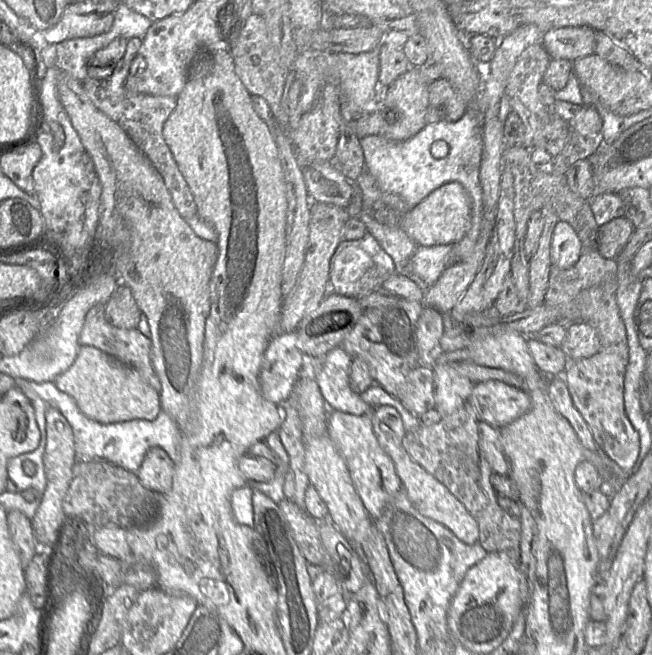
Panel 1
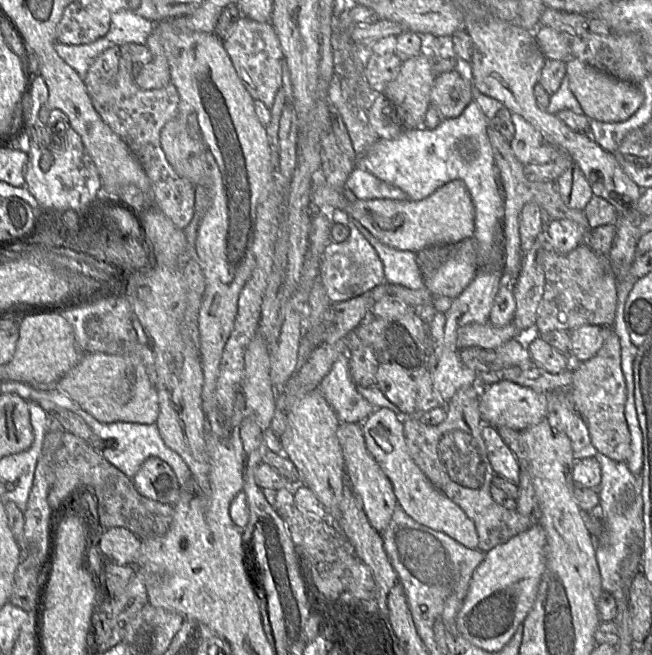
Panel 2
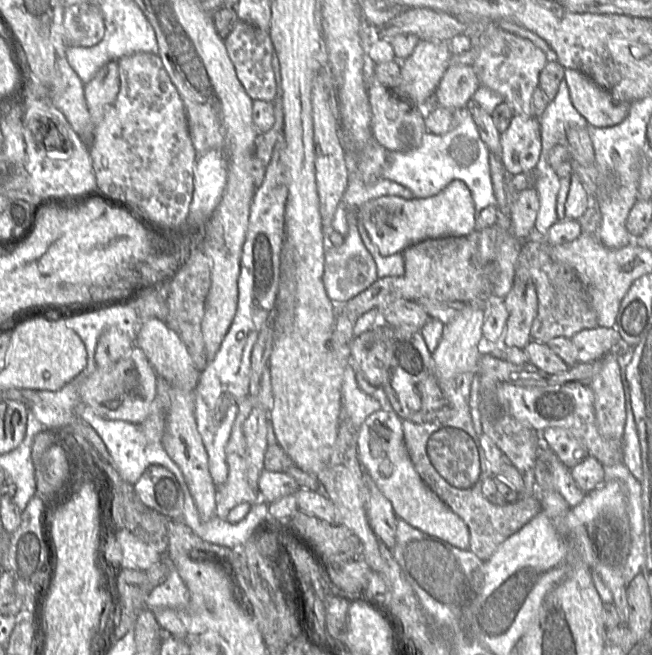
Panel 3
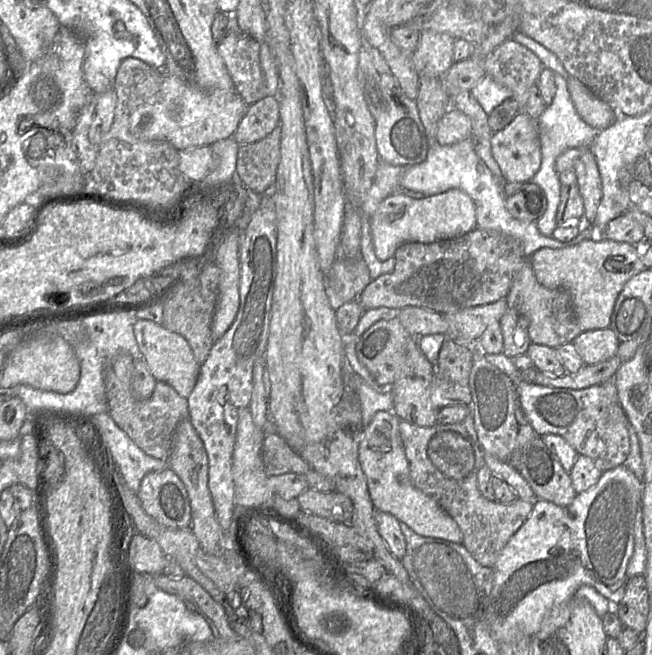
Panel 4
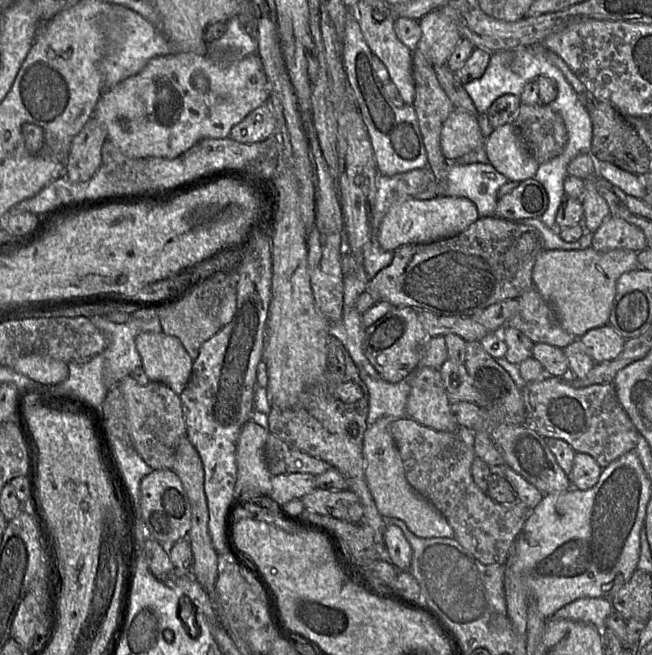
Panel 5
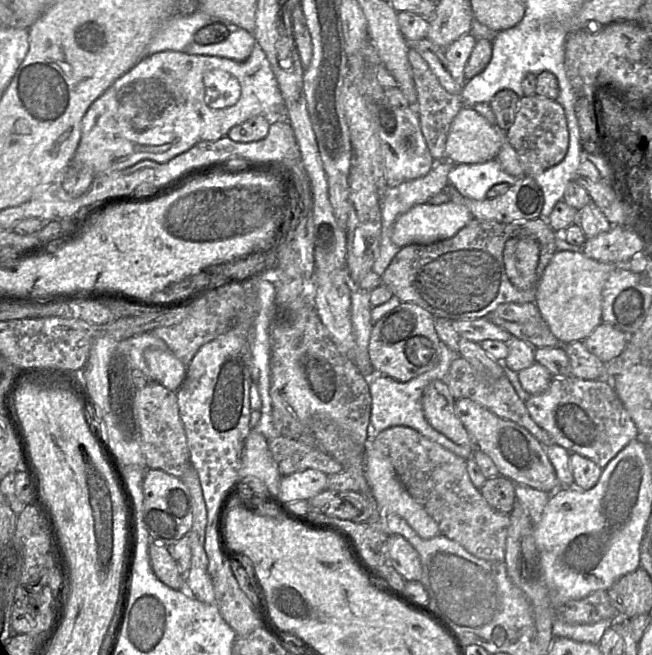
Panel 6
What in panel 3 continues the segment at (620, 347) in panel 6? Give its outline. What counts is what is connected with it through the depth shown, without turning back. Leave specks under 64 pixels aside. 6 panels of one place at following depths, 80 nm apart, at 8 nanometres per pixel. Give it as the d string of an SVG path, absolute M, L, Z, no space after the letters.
M597 326L576 333L570 340L577 349L578 363L592 363L613 351L620 342L620 335L615 327Z

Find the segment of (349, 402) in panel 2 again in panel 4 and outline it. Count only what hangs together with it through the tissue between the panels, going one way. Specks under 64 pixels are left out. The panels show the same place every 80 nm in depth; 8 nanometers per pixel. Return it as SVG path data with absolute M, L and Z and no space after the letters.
M354 371L352 374L352 387L360 399L364 428L370 424L377 412L393 412L393 397L391 391L379 392L374 390Z

